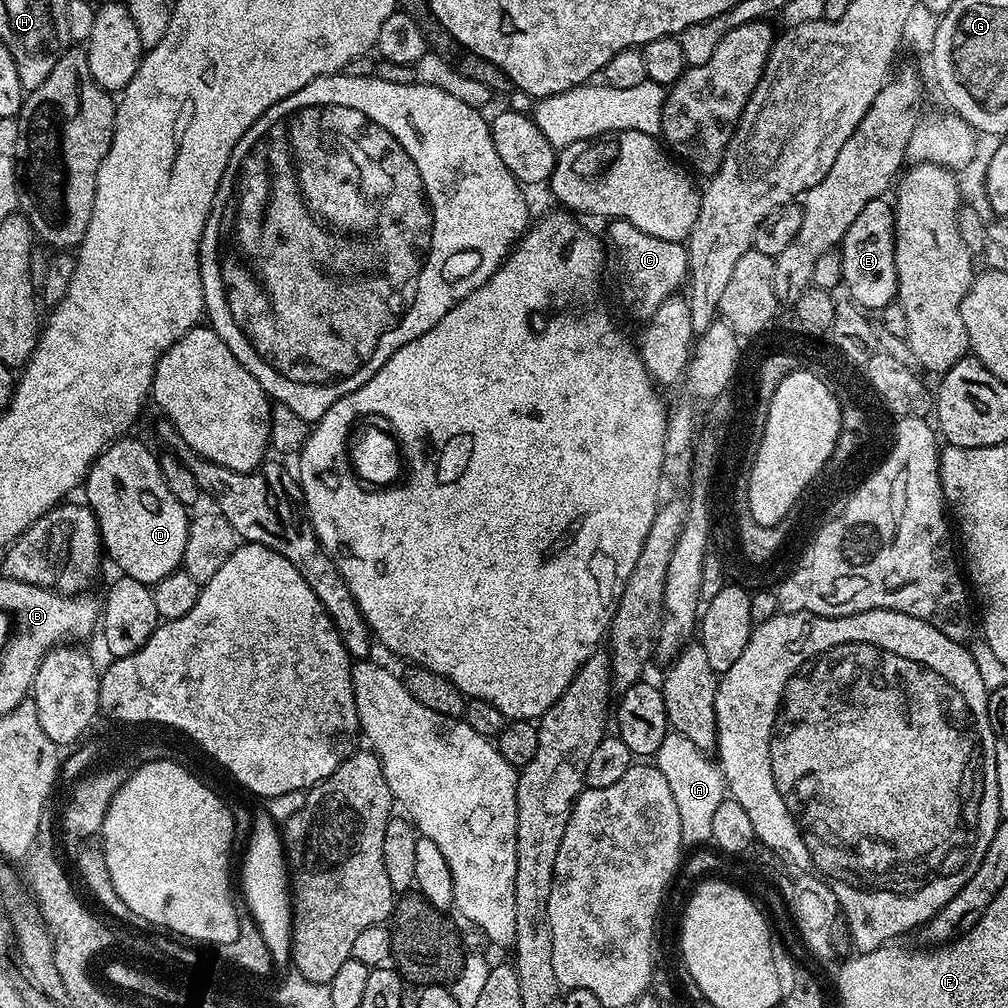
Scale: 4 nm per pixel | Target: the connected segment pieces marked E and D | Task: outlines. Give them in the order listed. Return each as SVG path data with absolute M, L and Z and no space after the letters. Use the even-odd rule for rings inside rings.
M881 198L866 202L862 206L858 218L846 230L844 239L838 245L842 274L844 275L843 287L853 301L865 310L879 310L897 299L896 295L896 263L894 250L896 249L896 213L891 203Z
M132 439L113 440L93 462L82 488L83 491L88 491L86 503L96 515L96 525L100 527L102 548L107 559L109 556L120 567L119 571L123 575L155 586L159 580L183 565L190 512L185 505L178 502L178 498L174 498L174 494L170 494L157 453L152 453L142 441Z

